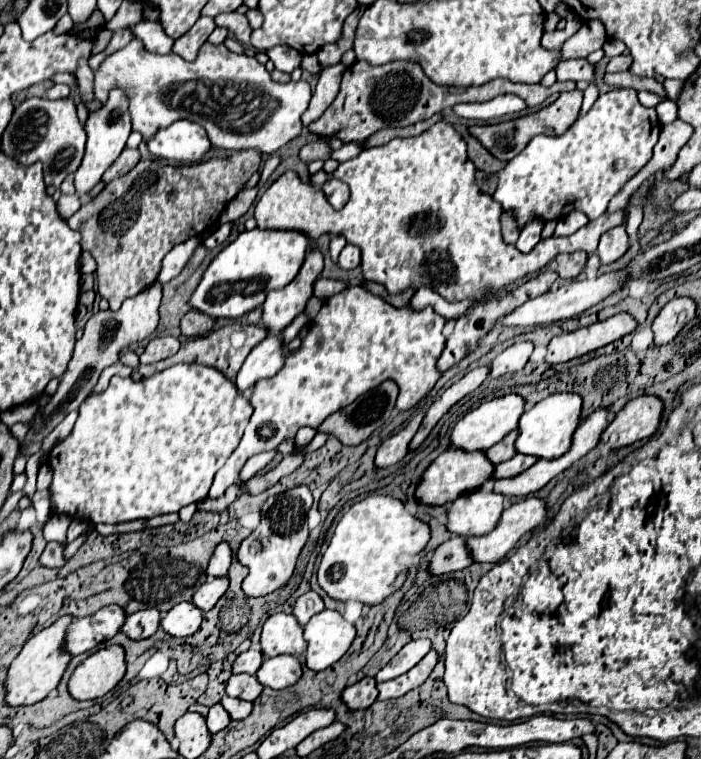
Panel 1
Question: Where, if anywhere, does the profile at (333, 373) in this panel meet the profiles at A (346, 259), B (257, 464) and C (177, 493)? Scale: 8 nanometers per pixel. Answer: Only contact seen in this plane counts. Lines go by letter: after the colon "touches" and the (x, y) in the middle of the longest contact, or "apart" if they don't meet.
A: apart
B: touches (252, 456)
C: touches (234, 449)

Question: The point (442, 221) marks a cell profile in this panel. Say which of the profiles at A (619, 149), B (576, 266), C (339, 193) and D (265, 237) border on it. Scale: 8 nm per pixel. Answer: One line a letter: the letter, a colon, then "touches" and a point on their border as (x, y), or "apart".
A: touches (498, 202)
B: touches (570, 252)
C: touches (328, 198)
D: touches (286, 230)

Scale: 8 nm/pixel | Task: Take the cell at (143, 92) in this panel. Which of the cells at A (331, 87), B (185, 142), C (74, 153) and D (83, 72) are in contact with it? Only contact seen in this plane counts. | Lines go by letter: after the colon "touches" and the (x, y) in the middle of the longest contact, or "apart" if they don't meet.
A: touches (306, 108)
B: touches (188, 120)
C: apart
D: touches (93, 86)

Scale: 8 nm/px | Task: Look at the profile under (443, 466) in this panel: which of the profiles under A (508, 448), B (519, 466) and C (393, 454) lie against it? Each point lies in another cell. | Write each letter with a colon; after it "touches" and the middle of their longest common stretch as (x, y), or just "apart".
A: touches (488, 459)
B: touches (492, 472)
C: apart

